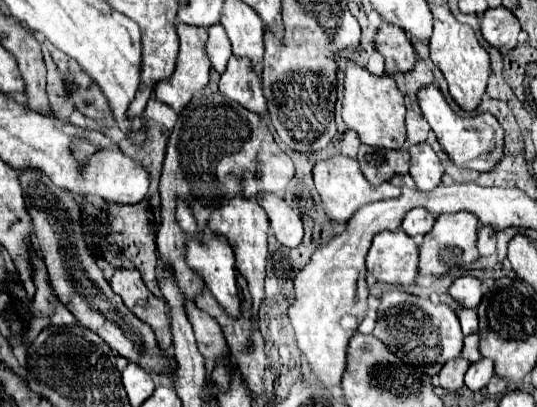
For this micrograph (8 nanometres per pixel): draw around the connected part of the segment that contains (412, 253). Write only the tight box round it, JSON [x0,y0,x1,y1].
[366,229,418,287]

